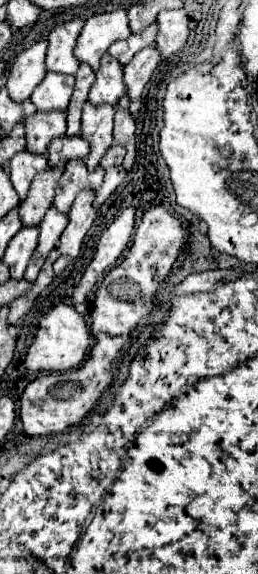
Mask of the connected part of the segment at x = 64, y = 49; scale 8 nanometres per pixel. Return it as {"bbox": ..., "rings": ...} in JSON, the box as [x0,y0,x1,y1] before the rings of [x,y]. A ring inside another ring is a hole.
{"bbox":[46,20,84,74],"rings":[[[70,20],[66,24],[56,26],[48,36],[48,52],[46,52],[46,70],[58,74],[76,74],[80,62],[74,58],[72,50],[76,38],[84,26],[84,20]]]}

